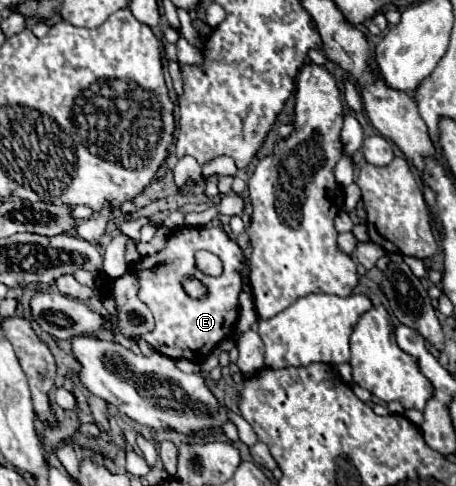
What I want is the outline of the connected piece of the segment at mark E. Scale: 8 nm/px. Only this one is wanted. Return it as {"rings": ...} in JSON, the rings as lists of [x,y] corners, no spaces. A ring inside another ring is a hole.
{"rings":[[[221,225],[207,227],[177,227],[167,237],[167,243],[161,251],[147,255],[129,267],[139,281],[139,299],[149,307],[155,317],[155,329],[141,335],[155,351],[171,359],[189,359],[193,363],[203,363],[211,351],[225,339],[231,339],[235,333],[235,323],[239,319],[239,293],[241,293],[241,247],[231,239],[229,231]],[[199,249],[215,253],[223,261],[223,273],[219,277],[209,277],[201,273],[191,259]],[[193,275],[209,287],[205,299],[191,299],[181,287],[181,279]]]}

